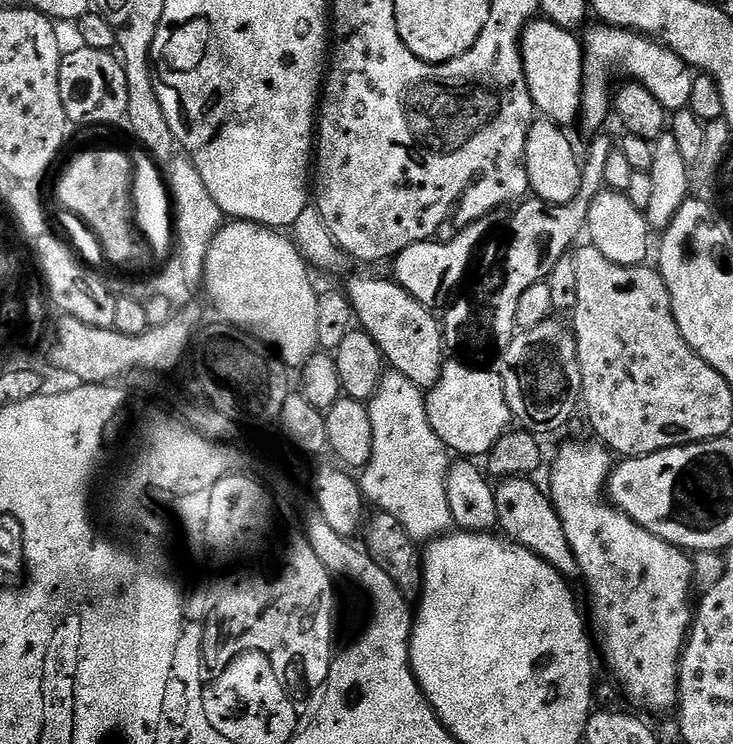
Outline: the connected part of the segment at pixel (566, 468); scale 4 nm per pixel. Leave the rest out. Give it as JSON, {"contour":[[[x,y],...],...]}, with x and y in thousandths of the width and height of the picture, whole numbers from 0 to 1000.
{"contour":[[[806,590],[780,591],[765,599],[753,624],[750,671],[767,702],[767,712],[772,712],[772,726],[783,739],[791,774],[802,784],[802,801],[808,805],[805,839],[812,845],[817,875],[819,871],[824,875],[824,887],[836,911],[846,918],[859,945],[884,957],[911,957],[915,952],[918,956],[928,940],[928,880],[933,878],[933,866],[939,860],[939,847],[944,843],[947,827],[945,749],[935,738],[921,737],[914,728],[887,718],[887,712],[870,707],[870,702],[861,699],[827,671],[838,613],[817,590]]]}

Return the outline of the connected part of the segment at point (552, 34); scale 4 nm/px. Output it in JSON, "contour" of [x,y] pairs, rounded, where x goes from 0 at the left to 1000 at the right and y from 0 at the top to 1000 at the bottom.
{"contour":[[[733,24],[715,40],[709,71],[718,94],[718,110],[723,116],[723,132],[733,152],[765,169],[784,168],[797,125],[797,66],[787,44],[744,24]]]}

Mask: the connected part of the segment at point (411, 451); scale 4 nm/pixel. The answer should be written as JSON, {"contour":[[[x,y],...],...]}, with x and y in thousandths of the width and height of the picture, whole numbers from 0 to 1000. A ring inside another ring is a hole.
{"contour":[[[525,499],[518,523],[501,539],[510,573],[510,610],[494,632],[494,656],[514,684],[531,688],[569,728],[588,728],[618,708],[608,664],[614,605],[584,566],[580,528],[554,503]]]}

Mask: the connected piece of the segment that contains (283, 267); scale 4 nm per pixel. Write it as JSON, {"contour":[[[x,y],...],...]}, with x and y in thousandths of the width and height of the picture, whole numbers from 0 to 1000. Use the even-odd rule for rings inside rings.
{"contour":[[[317,296],[307,300],[281,341],[277,386],[289,397],[302,431],[321,435],[342,446],[351,457],[364,462],[394,492],[413,492],[437,468],[434,454],[434,387],[420,372],[422,356],[408,333],[386,310],[344,301],[340,296]]]}

